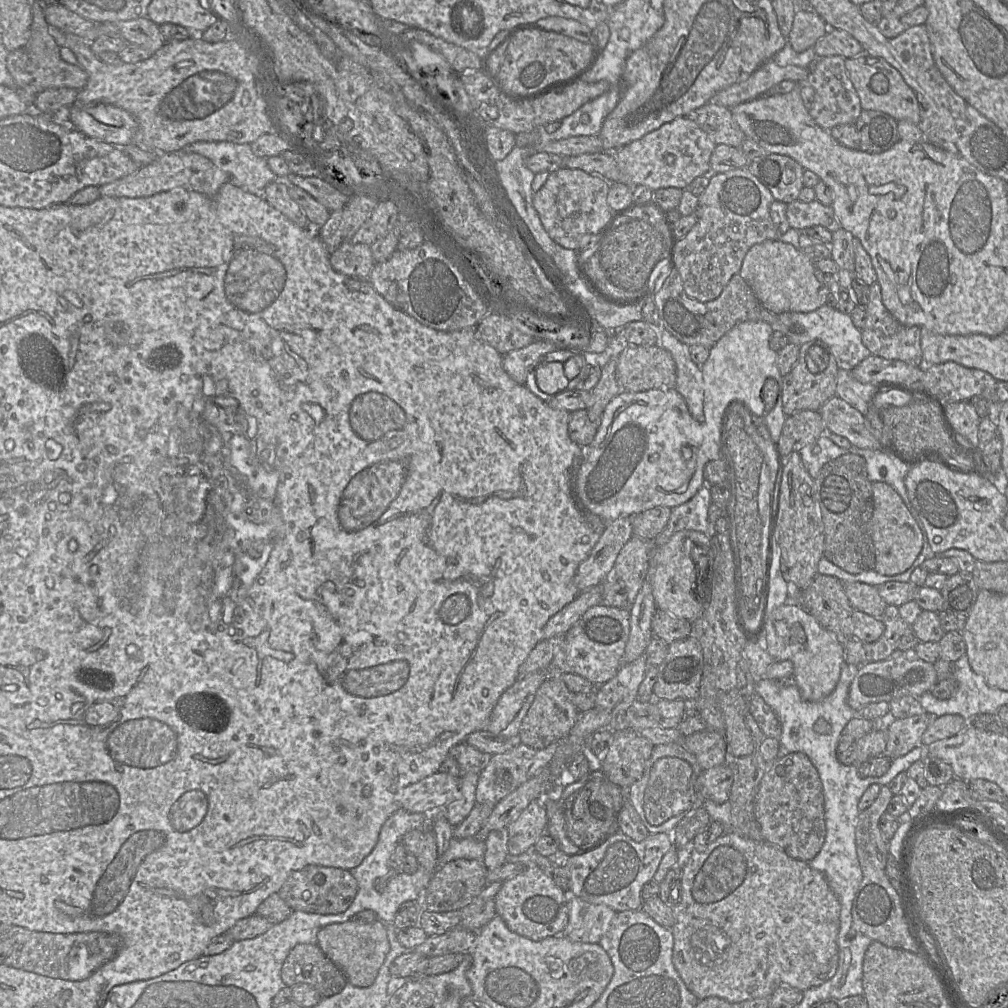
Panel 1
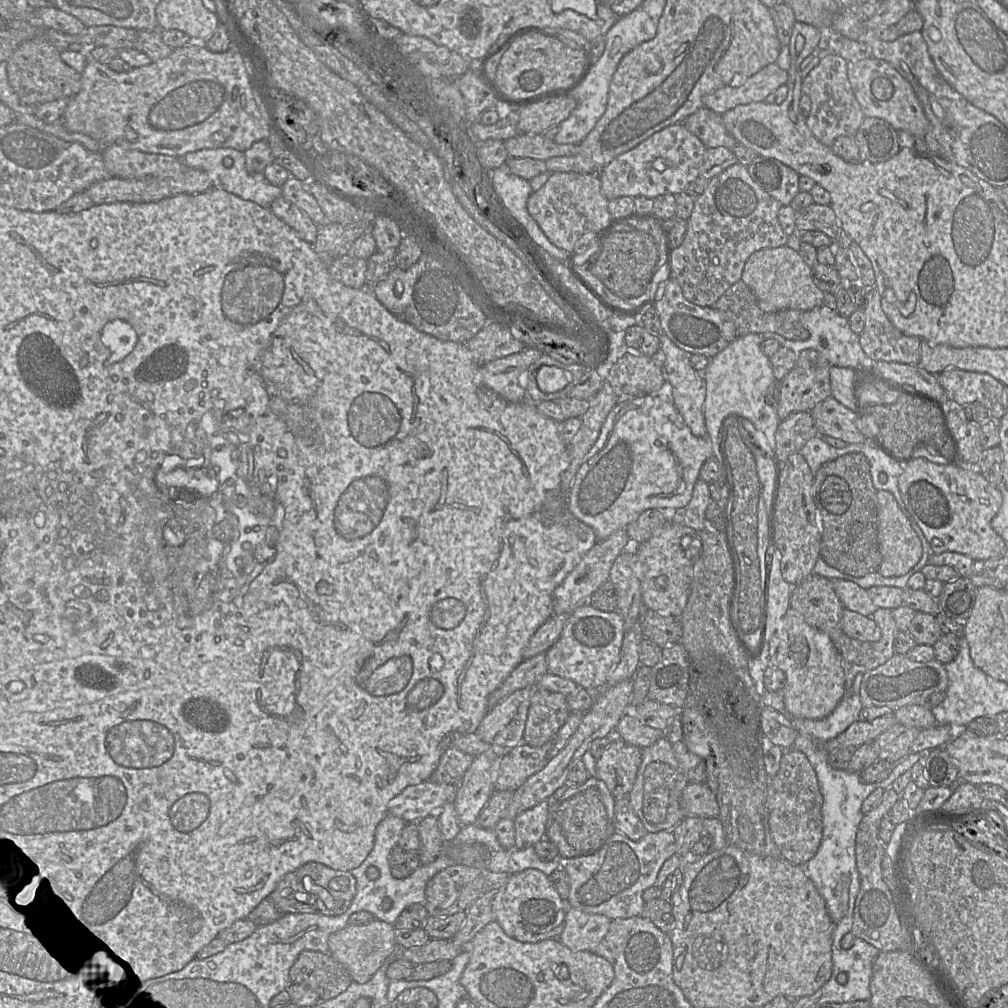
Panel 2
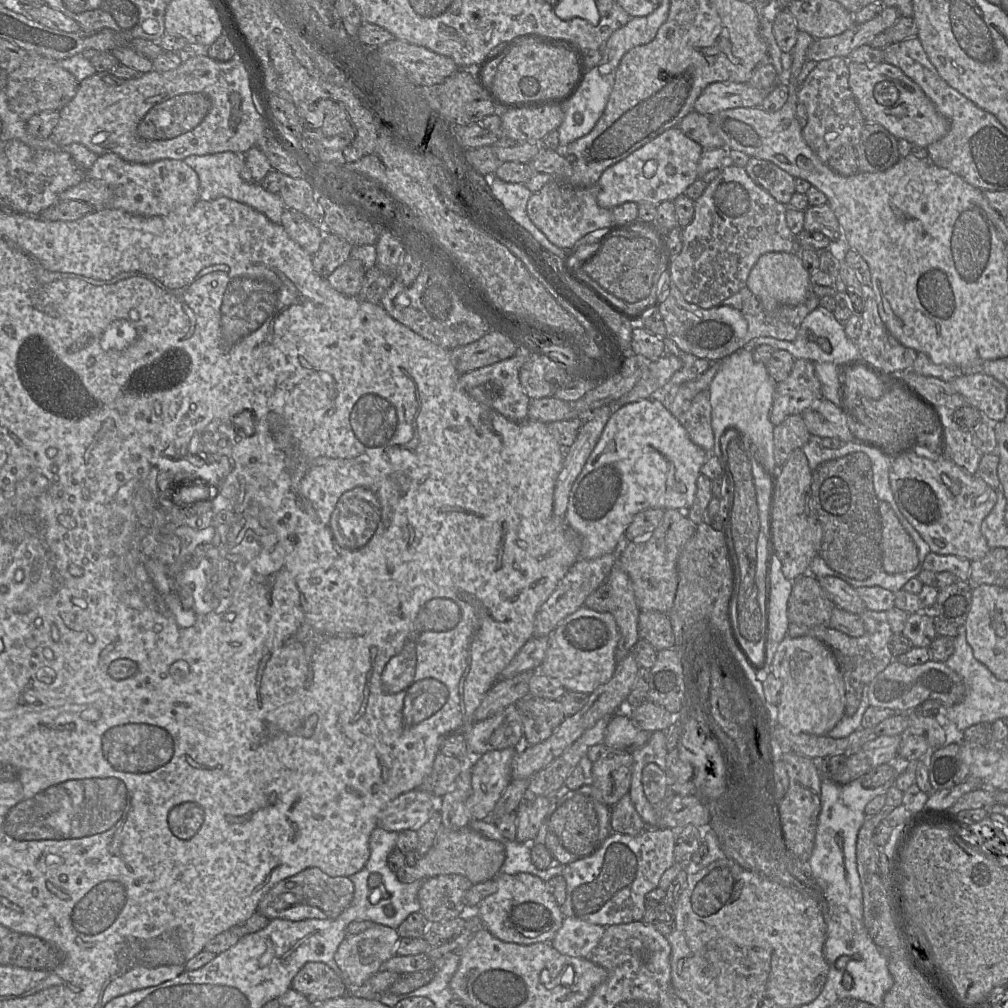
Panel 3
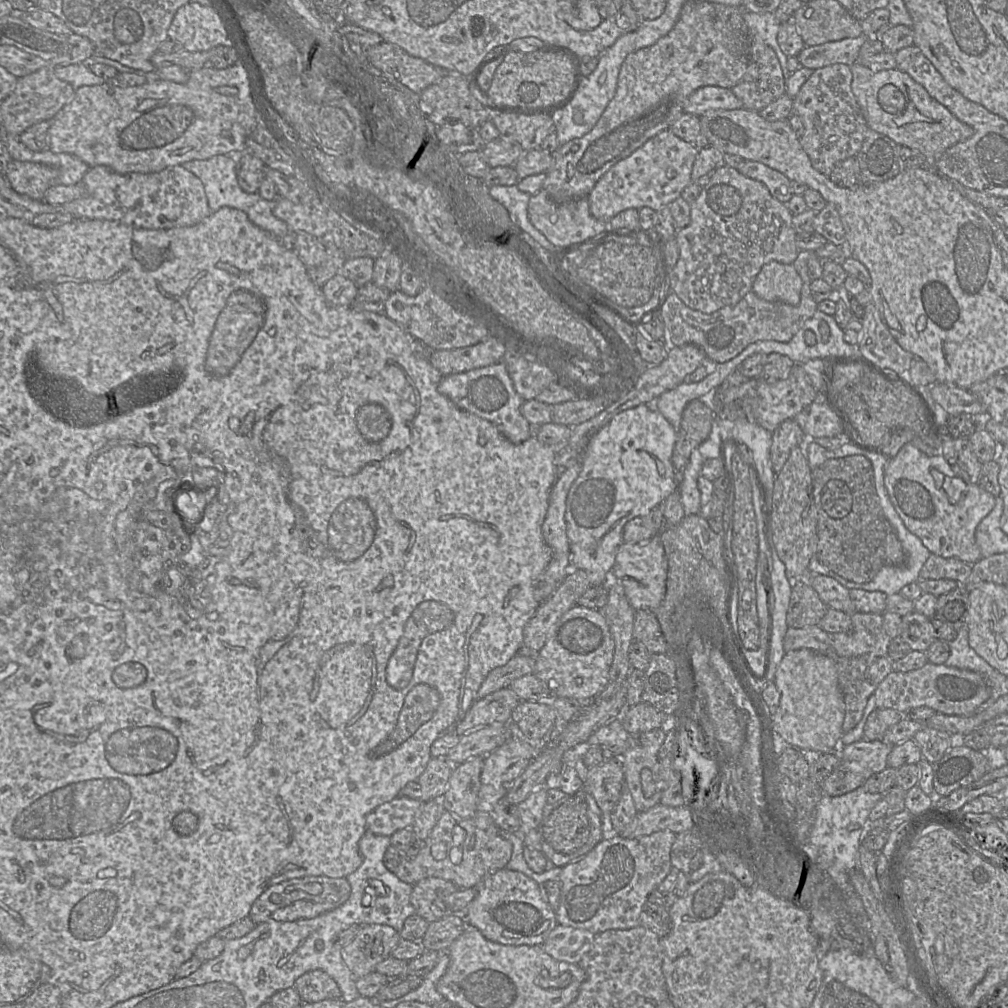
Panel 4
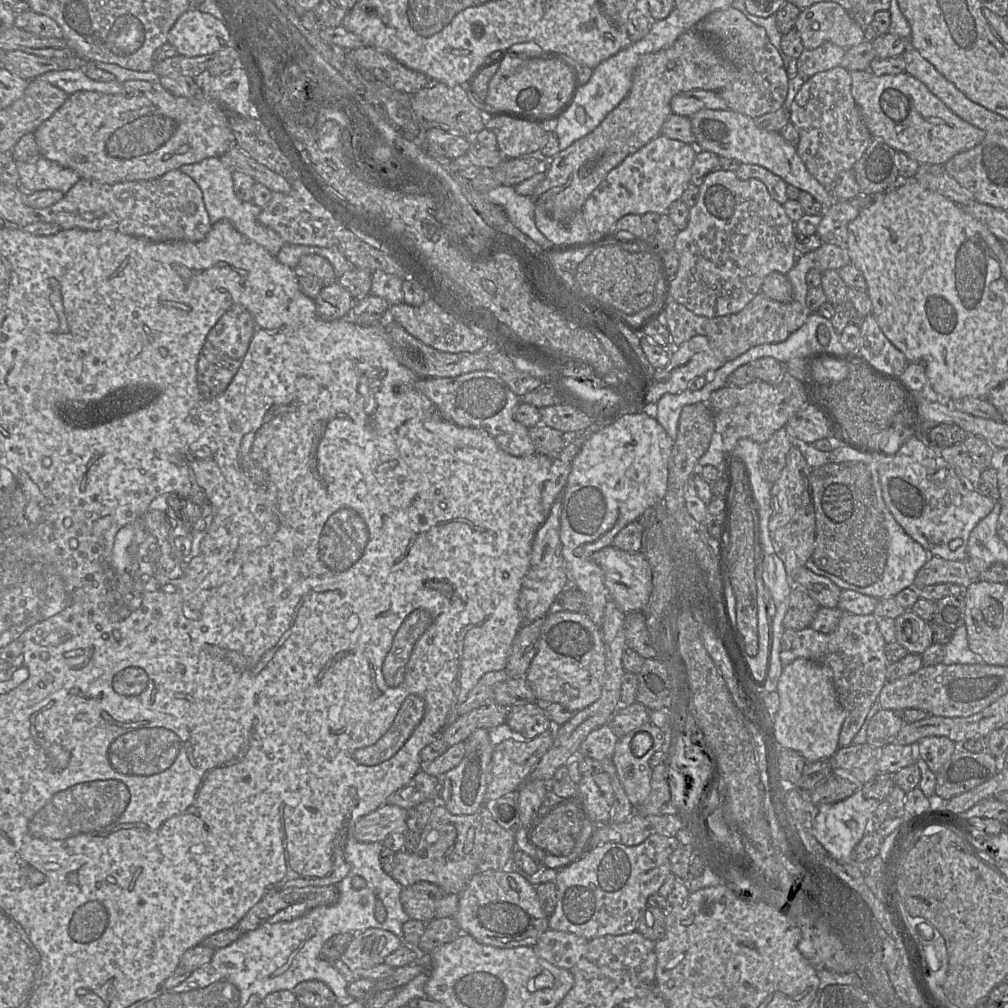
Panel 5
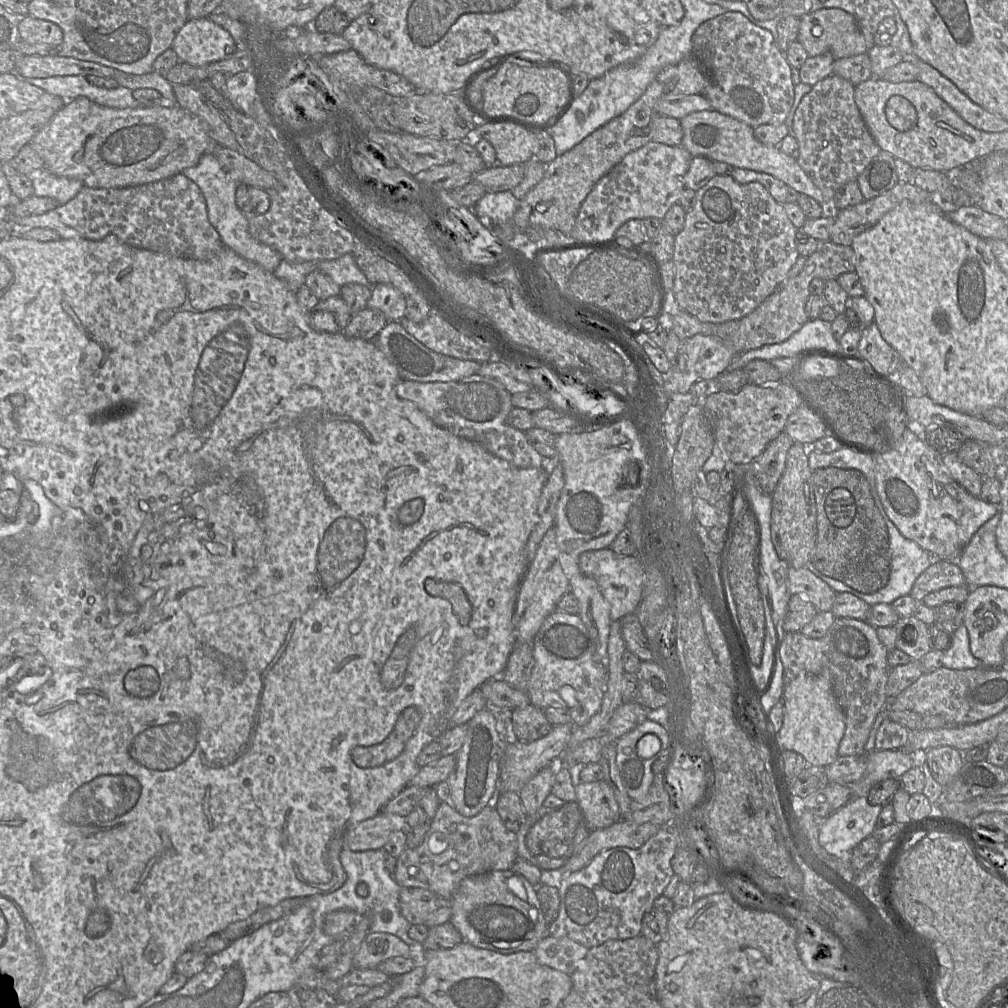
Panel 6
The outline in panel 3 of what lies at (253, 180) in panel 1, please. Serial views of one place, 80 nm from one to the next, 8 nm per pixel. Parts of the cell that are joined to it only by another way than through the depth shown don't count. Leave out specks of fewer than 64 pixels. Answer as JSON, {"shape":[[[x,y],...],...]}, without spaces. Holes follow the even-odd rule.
{"shape":[[[221,152],[202,156],[192,155],[188,156],[183,161],[196,172],[199,178],[202,199],[226,197],[249,205],[255,210],[263,213],[275,224],[281,223],[283,211],[286,208],[281,196],[279,193],[277,194],[266,191],[260,183],[248,183],[242,179],[242,154]]]}

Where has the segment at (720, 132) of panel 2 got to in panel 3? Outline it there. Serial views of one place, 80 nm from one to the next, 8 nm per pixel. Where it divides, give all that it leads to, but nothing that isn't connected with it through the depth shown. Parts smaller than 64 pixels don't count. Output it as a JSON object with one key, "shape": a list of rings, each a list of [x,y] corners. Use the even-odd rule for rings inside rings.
{"shape":[[[696,111],[688,113],[677,125],[690,139],[704,150],[724,147],[724,141],[710,128],[710,117]]]}

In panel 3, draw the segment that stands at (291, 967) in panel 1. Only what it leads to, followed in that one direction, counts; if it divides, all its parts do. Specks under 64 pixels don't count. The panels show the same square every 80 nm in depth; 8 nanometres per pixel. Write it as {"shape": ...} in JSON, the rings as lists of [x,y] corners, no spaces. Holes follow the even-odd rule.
{"shape":[[[308,962],[295,975],[291,988],[303,994],[311,1003],[344,996],[342,977],[323,962]]]}

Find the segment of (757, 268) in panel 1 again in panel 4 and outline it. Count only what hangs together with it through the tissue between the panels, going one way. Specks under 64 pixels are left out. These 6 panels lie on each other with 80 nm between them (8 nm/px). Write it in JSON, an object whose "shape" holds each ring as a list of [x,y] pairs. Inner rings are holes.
{"shape":[[[771,261],[757,274],[752,291],[769,302],[796,306],[800,302],[802,279],[793,264]]]}

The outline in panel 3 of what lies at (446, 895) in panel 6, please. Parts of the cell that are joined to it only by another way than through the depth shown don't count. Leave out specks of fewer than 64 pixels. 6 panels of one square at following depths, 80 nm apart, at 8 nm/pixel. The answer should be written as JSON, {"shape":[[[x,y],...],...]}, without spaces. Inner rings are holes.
{"shape":[[[465,826],[460,829],[442,828],[430,850],[423,855],[414,866],[404,865],[396,872],[396,877],[403,883],[425,880],[445,874],[465,876],[472,884],[494,879],[505,860],[505,846],[491,840],[479,832]]]}

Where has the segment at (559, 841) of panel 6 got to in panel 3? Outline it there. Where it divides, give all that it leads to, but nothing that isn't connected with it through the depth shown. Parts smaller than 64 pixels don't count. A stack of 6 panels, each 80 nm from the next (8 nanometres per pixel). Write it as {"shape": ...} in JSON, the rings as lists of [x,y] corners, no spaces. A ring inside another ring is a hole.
{"shape":[[[576,795],[557,808],[548,822],[548,831],[554,833],[563,847],[577,857],[591,855],[603,843],[598,838],[599,825],[593,803],[585,795]]]}

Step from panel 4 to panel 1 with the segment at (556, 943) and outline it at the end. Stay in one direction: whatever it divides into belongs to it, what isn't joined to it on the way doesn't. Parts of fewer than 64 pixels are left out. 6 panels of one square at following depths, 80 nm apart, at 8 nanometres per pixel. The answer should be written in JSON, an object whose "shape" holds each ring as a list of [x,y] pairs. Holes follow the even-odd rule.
{"shape":[[[570,896],[568,908],[568,925],[560,935],[582,943],[599,943],[618,913],[606,905],[591,904]]]}

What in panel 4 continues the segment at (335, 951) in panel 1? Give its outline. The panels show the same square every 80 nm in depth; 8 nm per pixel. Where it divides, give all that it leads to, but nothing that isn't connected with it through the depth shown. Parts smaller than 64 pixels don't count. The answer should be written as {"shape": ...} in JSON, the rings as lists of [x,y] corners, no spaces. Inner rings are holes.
{"shape":[[[364,925],[340,954],[354,980],[375,971],[380,962],[391,956],[400,941],[399,933],[388,925]]]}

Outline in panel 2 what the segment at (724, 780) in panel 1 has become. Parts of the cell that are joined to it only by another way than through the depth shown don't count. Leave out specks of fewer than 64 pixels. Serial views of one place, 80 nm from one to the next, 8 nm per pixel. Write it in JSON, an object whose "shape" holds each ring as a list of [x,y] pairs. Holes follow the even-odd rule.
{"shape":[[[705,782],[687,785],[682,792],[681,808],[686,817],[719,819],[716,796]]]}

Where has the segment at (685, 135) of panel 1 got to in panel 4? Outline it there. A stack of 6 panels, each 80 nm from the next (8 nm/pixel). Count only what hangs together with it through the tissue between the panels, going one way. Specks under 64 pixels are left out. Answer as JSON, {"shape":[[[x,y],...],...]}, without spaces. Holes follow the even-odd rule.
{"shape":[[[669,129],[659,132],[600,177],[587,196],[591,214],[609,222],[616,214],[629,208],[649,207],[657,211],[669,206],[692,182],[692,167],[698,152],[698,147],[679,138]]]}

